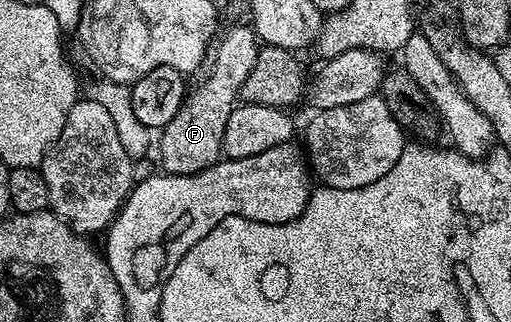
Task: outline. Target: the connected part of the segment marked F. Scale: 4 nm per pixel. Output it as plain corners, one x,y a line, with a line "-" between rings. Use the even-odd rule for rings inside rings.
235,24
230,29
231,31
224,38
220,37
218,39
218,57
214,61
212,72
209,73
207,78
198,83
200,86
196,90
194,87
186,95
183,107
177,112
177,116
173,116
173,120
169,120
169,124
163,127
158,135
157,150
159,146
159,162
163,165
160,166
162,173
196,174
205,168
209,168
214,162
220,161
223,154
223,137
225,136
227,121
240,101
239,90
245,84
249,72
253,72
261,49
261,42
250,25

